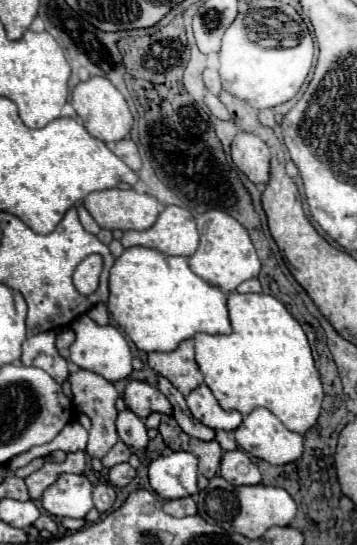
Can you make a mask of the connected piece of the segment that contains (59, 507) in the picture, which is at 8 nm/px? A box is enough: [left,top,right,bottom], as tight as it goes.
[42,476,92,518]

